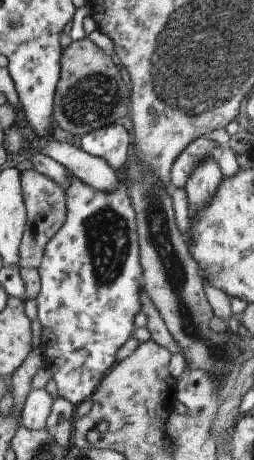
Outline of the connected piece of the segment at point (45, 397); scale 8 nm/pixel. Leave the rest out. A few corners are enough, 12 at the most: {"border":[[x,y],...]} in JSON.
{"border":[[30,389],[18,409],[21,424],[42,429],[52,396]]}

